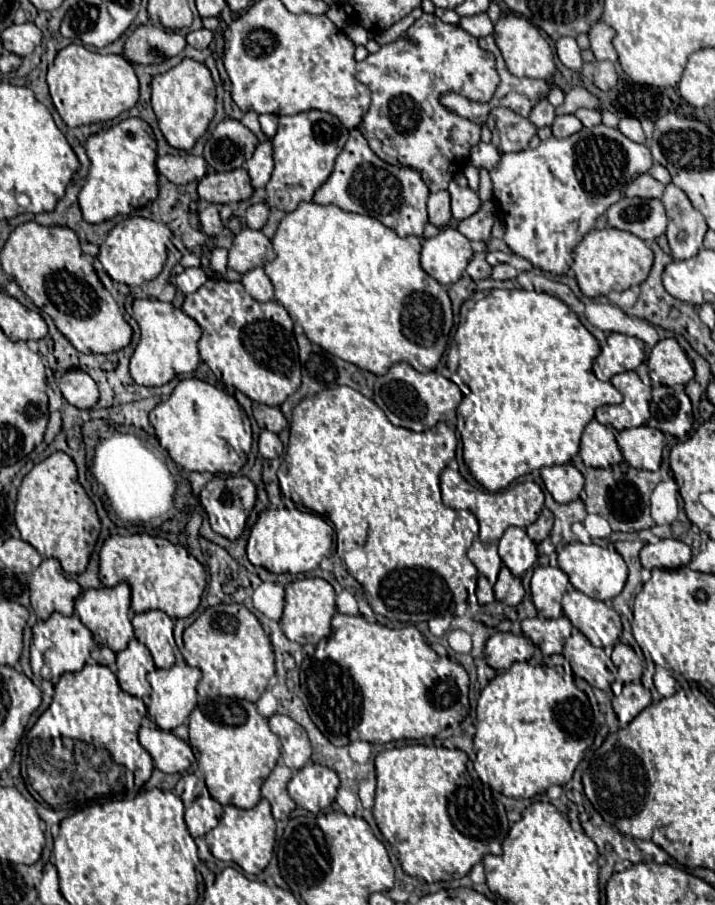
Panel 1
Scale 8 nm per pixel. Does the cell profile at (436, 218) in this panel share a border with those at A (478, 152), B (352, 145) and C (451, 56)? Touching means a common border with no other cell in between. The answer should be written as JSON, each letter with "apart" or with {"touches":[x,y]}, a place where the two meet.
{"A":"apart","B":{"touches":[426,208]},"C":{"touches":[438,191]}}

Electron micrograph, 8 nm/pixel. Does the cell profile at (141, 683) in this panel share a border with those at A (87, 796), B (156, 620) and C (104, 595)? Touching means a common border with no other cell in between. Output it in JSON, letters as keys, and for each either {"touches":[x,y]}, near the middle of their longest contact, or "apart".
{"A":{"touches":[127,692]},"B":{"touches":[148,650]},"C":{"touches":[126,645]}}

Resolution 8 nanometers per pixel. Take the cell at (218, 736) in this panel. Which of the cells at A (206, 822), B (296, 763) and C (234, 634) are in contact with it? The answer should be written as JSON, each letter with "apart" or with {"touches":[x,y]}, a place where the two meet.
{"A":{"touches":[215,799]},"B":{"touches":[276,736]},"C":{"touches":[229,697]}}

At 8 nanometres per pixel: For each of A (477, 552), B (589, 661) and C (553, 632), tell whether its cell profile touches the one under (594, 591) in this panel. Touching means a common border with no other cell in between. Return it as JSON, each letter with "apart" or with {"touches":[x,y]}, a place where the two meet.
{"A":"apart","B":"apart","C":"apart"}

